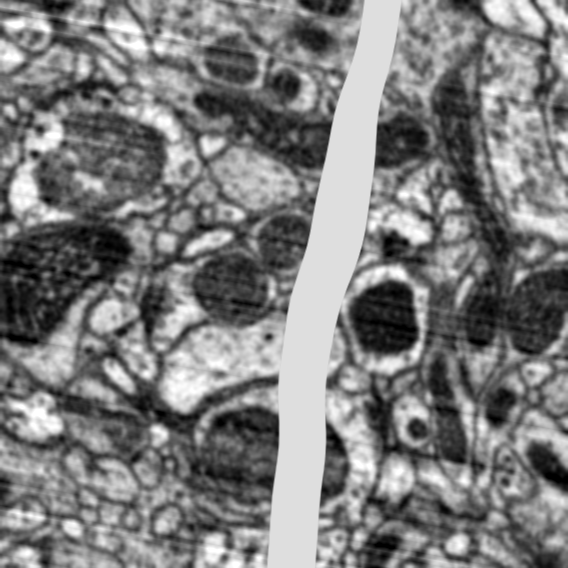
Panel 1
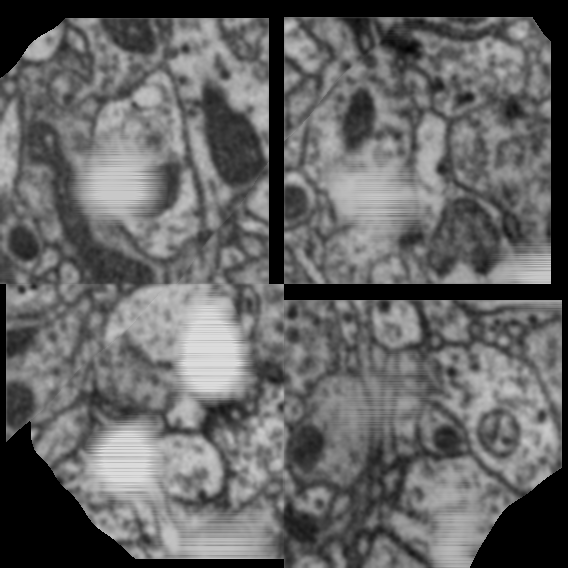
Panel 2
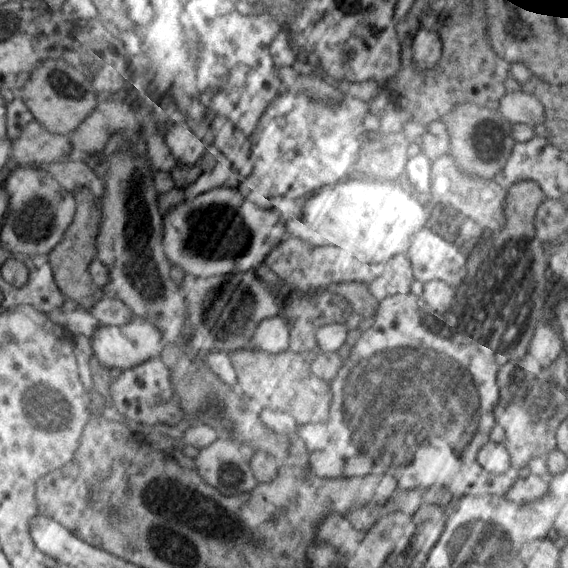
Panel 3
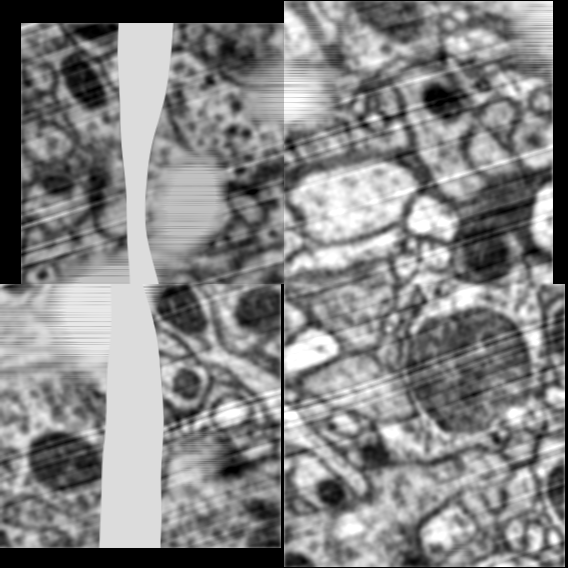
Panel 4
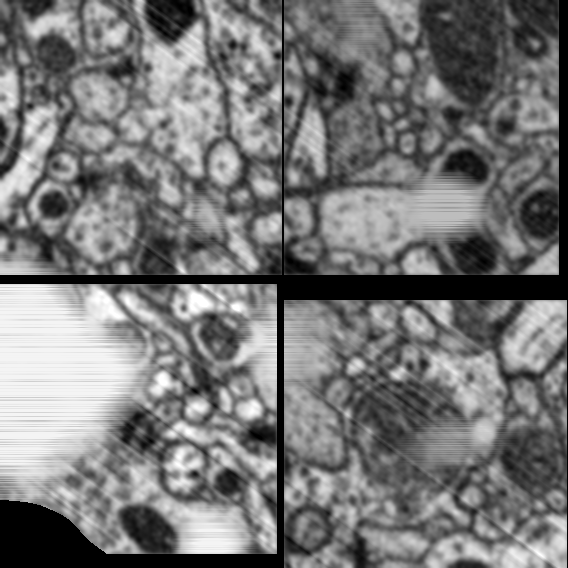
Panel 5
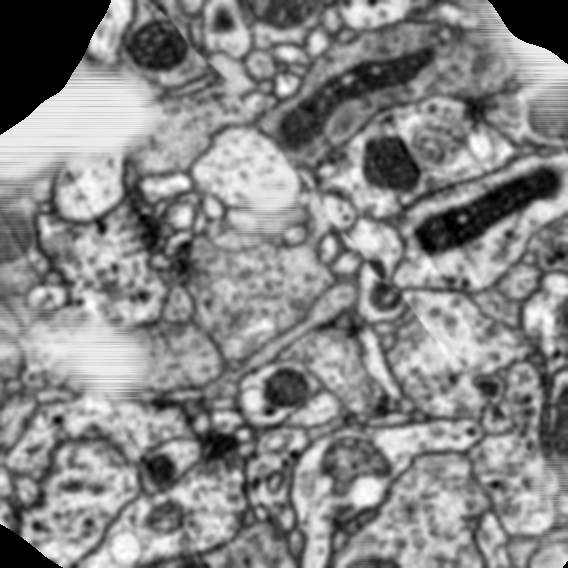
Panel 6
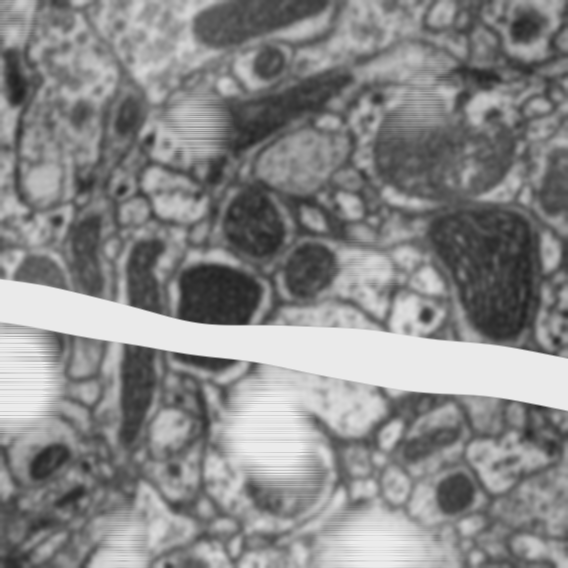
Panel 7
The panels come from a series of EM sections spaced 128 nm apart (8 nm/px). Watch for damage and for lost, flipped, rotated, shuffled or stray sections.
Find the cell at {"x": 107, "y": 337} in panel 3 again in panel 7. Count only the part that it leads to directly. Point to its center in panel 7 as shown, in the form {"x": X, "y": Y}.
{"x": 176, "y": 198}

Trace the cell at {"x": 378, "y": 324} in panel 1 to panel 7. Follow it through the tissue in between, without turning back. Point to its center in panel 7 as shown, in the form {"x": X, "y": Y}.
{"x": 219, "y": 304}

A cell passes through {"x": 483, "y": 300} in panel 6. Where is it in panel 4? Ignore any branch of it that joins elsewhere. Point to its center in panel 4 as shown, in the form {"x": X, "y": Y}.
{"x": 40, "y": 246}

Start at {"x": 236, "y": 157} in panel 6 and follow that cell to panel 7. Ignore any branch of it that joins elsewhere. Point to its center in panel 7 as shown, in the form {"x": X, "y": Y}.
{"x": 324, "y": 384}

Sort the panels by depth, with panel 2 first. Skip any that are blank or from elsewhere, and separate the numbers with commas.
2, 6, 5, 4, 3, 7, 1

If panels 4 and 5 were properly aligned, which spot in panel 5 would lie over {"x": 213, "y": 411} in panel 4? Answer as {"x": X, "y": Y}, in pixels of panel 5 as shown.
{"x": 147, "y": 378}

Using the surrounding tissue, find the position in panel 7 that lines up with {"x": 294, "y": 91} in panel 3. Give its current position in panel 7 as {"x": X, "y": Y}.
{"x": 253, "y": 510}

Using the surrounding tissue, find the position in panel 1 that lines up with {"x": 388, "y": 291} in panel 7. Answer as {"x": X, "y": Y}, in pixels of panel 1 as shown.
{"x": 149, "y": 314}

